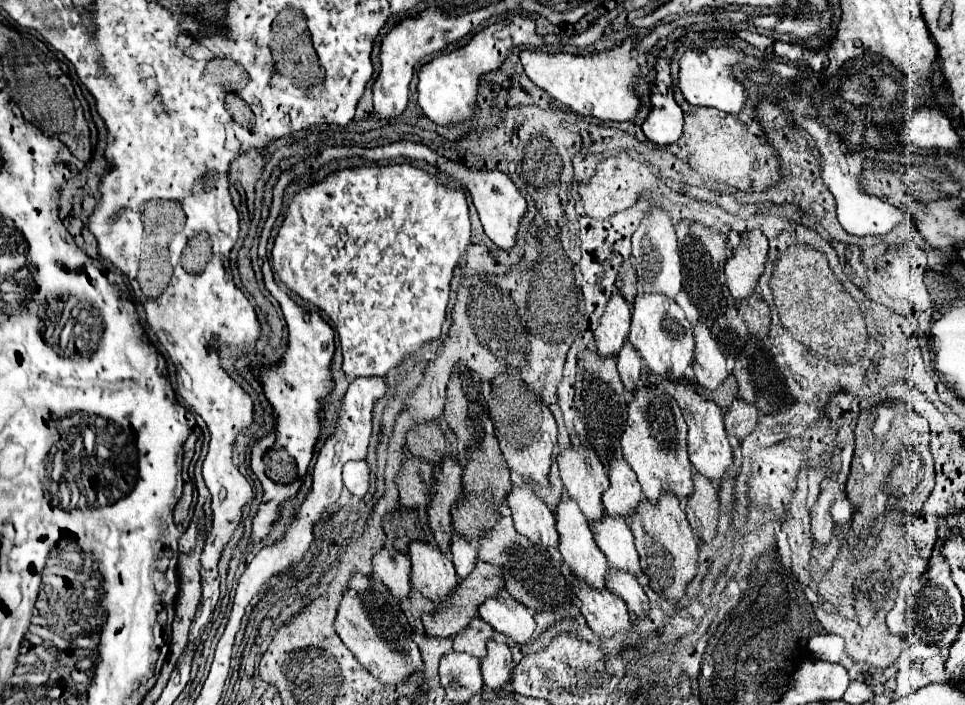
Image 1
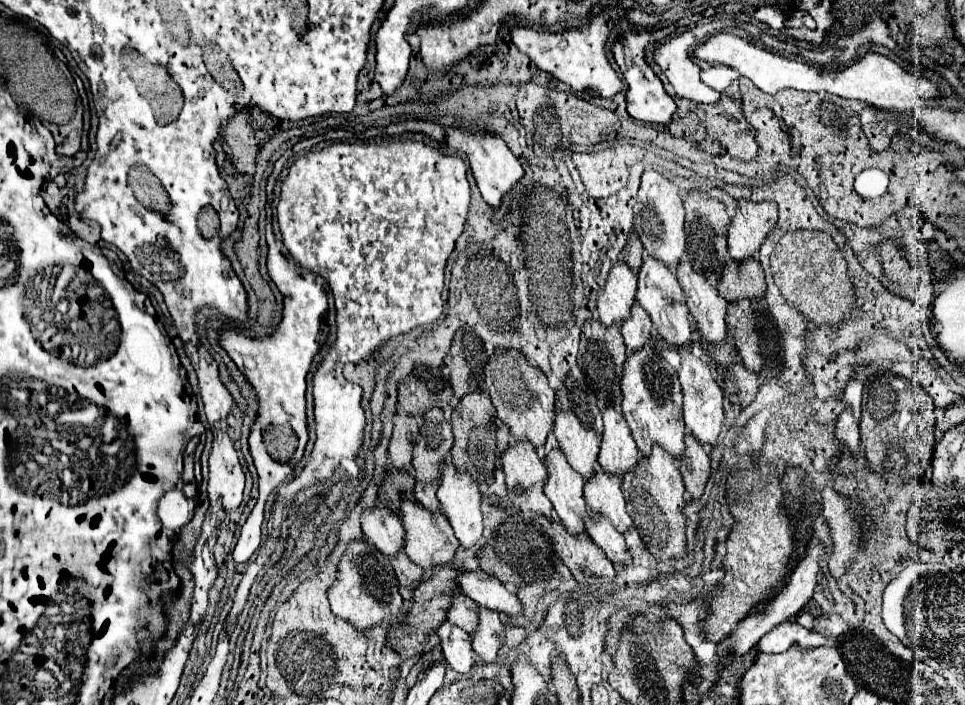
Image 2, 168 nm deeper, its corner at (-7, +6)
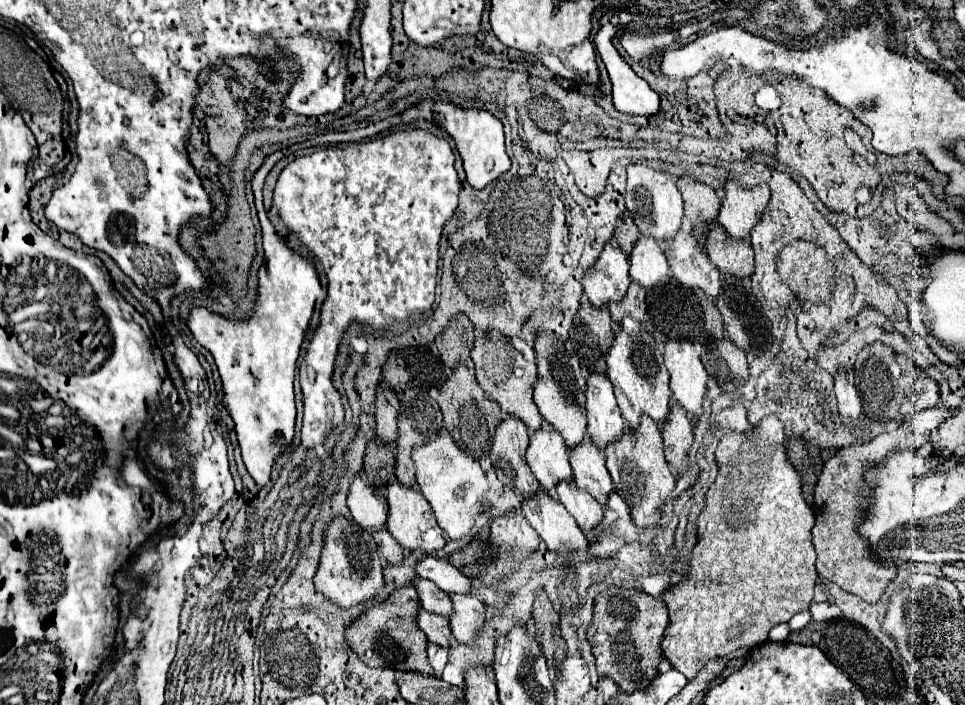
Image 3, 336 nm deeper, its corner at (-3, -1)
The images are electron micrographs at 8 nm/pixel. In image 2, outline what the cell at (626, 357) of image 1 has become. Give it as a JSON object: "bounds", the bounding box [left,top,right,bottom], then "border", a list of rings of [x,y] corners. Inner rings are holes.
{"bounds":[621,303,651,353],"border":[[[637,303],[631,309],[631,319],[621,323],[621,333],[623,333],[629,353],[635,353],[647,345],[651,337],[651,319],[647,317],[647,313],[641,311]]]}

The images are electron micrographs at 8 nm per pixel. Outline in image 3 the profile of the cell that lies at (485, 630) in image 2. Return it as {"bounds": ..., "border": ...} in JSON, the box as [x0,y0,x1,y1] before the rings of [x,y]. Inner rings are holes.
{"bounds":[449,594,485,642],"border":[[[451,594],[453,614],[449,616],[449,626],[457,642],[471,642],[475,632],[485,622],[485,604],[473,594]]]}

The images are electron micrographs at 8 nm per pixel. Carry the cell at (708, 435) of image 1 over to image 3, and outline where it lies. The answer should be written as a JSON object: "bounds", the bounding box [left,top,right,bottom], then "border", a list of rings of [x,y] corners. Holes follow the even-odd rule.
{"bounds":[665,340,707,420],"border":[[[687,340],[665,342],[665,366],[671,376],[671,392],[675,400],[689,412],[691,420],[701,414],[701,400],[707,390],[707,372]]]}

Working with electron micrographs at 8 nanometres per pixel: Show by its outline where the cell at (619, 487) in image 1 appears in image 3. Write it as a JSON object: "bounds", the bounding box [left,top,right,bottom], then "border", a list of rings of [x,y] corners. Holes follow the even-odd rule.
{"bounds":[585,372,625,450],"border":[[[591,372],[587,376],[585,398],[587,434],[593,438],[599,450],[605,450],[605,446],[617,440],[625,430],[625,422],[621,418],[609,378],[605,374]]]}

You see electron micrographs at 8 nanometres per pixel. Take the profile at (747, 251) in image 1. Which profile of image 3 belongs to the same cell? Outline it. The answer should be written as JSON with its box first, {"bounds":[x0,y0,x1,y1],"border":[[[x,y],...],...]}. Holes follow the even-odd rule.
{"bounds":[717,178,771,238],"border":[[[729,178],[725,182],[725,198],[721,200],[721,210],[717,222],[725,226],[731,238],[749,238],[753,226],[761,220],[763,210],[771,198],[767,184],[757,184],[753,188],[743,188],[737,180]]]}

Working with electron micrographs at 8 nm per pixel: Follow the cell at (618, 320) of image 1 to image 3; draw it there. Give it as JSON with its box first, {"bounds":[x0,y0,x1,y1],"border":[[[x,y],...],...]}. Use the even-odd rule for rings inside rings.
{"bounds":[583,240,629,306],"border":[[[609,240],[603,246],[595,266],[583,274],[583,292],[593,306],[617,302],[625,296],[629,286],[629,260],[617,242]]]}

